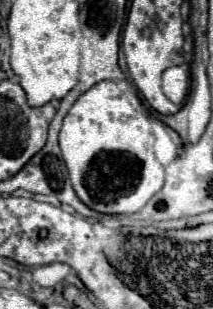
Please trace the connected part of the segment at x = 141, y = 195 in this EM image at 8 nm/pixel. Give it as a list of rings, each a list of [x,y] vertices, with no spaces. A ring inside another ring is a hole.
[[[101,81],[85,91],[63,119],[59,147],[77,197],[99,213],[137,213],[163,187],[165,171],[153,155],[149,119],[131,107],[113,81]]]

